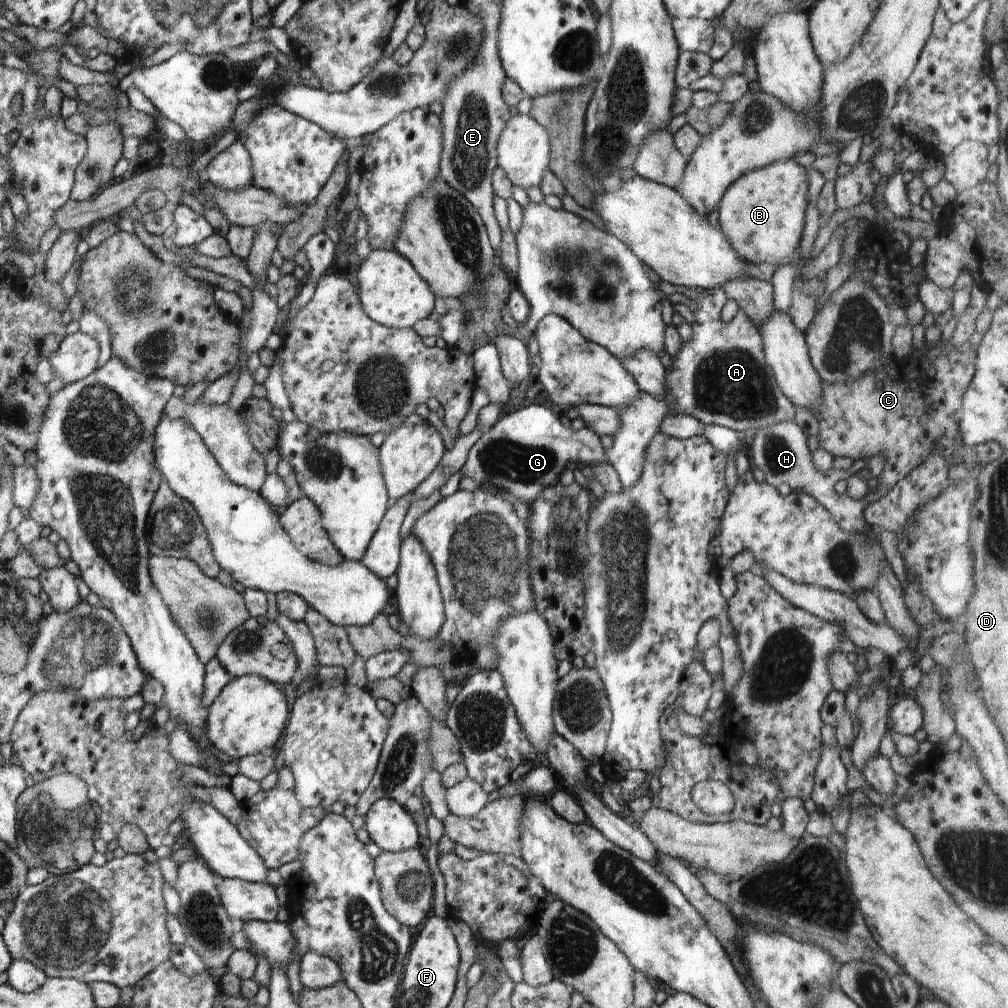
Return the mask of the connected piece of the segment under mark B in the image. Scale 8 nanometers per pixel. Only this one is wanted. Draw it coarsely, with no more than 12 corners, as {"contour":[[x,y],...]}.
{"contour":[[788,158],[728,186],[718,218],[749,264],[799,250],[806,168]]}

